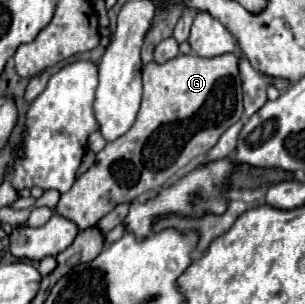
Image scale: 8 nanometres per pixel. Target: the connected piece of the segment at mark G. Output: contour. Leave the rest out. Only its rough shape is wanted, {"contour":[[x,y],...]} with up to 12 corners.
{"contour":[[240,57],[142,71],[128,133],[56,213],[80,231],[206,155],[242,109]]}

